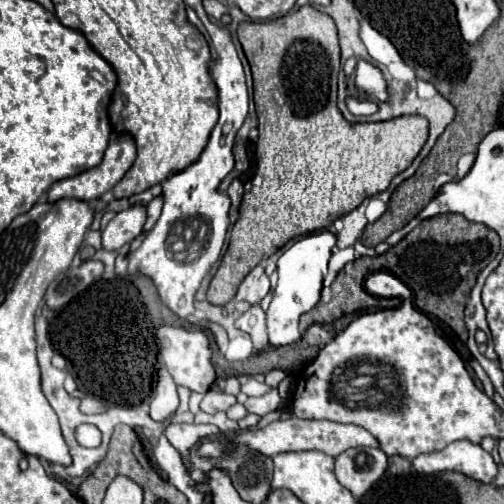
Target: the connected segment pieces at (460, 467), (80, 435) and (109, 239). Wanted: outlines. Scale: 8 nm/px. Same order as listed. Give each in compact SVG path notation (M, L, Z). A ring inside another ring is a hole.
M454 441L442 451L414 457L412 467L418 473L426 473L426 475L438 471L458 471L474 481L492 483L496 479L500 465L494 461L492 453L480 447L480 443Z
M88 423L78 425L74 435L76 435L78 445L82 445L82 447L100 447L100 443L102 443L102 433L96 425L88 425Z
M134 205L122 213L118 213L102 231L102 247L106 251L116 251L124 245L130 245L142 233L146 221L146 209L142 205Z

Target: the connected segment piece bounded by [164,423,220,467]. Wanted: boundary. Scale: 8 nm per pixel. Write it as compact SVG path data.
M168 423L164 429L168 441L176 447L176 451L180 453L184 465L188 467L188 449L194 447L196 443L200 443L204 437L212 437L218 435L218 427L216 425L192 425L192 423Z

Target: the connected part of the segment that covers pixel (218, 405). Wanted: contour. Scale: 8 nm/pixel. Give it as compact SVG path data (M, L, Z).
M208 391L200 403L200 409L206 413L216 413L216 411L228 411L228 407L232 407L236 403L236 397L226 395L226 393L218 393L218 391Z

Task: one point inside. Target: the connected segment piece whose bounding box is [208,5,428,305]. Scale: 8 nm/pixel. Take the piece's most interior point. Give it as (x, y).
(312, 166)

